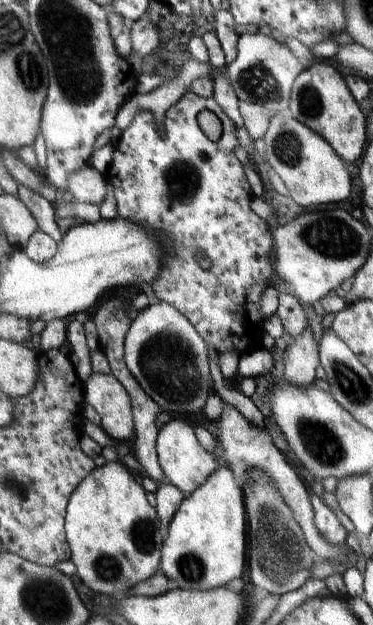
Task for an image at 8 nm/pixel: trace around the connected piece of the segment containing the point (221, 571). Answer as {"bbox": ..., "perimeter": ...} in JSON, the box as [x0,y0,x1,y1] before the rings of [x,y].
{"bbox":[159,466,247,591],"perimeter":[[[219,466],[219,468],[211,473],[211,476],[205,481],[205,484],[202,484],[199,488],[196,488],[194,492],[183,499],[183,502],[179,505],[177,512],[174,514],[174,517],[169,521],[166,537],[164,538],[162,549],[160,550],[160,562],[159,570],[173,582],[178,584],[179,589],[191,589],[197,591],[208,591],[211,589],[216,589],[219,587],[225,587],[227,584],[231,583],[234,578],[239,578],[245,570],[245,538],[247,538],[247,522],[246,522],[246,511],[244,510],[244,501],[243,490],[239,486],[235,475],[232,473],[230,468],[224,468]]]}

